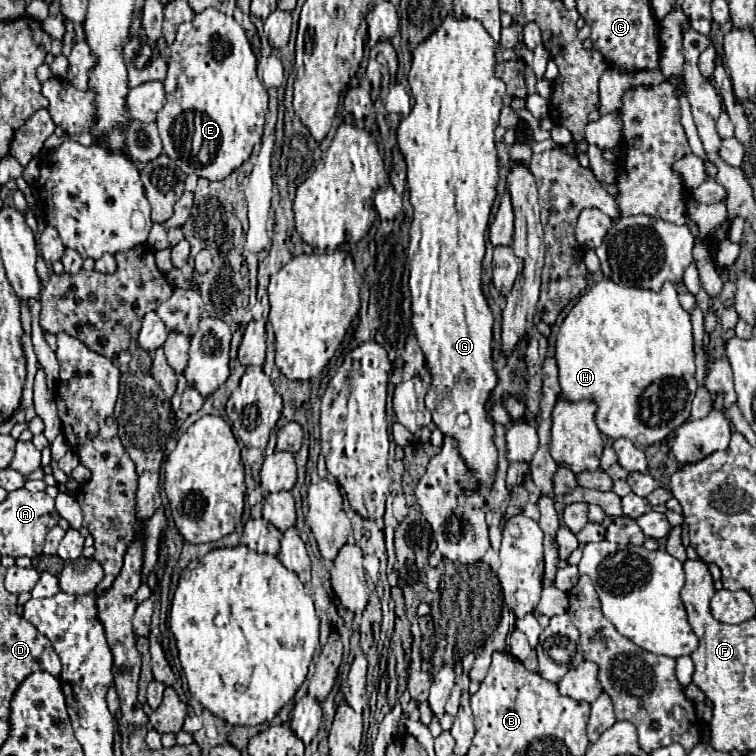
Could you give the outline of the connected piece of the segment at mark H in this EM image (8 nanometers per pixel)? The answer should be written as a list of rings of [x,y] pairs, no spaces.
[[[601,280],[579,298],[557,332],[555,358],[559,366],[561,394],[569,402],[597,402],[597,428],[613,440],[627,438],[643,450],[661,442],[691,416],[691,402],[697,392],[693,346],[689,312],[679,304],[679,294],[671,282],[663,284],[659,292],[653,292],[621,286],[613,280]]]

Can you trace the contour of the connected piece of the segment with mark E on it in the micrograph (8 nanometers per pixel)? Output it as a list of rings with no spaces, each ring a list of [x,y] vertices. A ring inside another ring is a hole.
[[[207,8],[195,14],[193,20],[183,22],[177,38],[171,44],[169,70],[165,78],[167,104],[157,114],[157,128],[163,140],[163,152],[185,172],[197,174],[205,180],[225,180],[253,154],[255,144],[261,142],[267,114],[267,90],[257,78],[257,58],[245,36],[245,30],[227,14]]]

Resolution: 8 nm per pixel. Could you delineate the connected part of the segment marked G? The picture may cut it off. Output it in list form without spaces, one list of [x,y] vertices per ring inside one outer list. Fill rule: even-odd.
[[[447,16],[441,24],[441,28],[437,32],[433,32],[423,44],[419,44],[413,50],[413,64],[411,64],[411,72],[409,72],[409,86],[411,86],[411,94],[415,98],[415,106],[411,108],[411,114],[405,116],[397,128],[397,144],[399,150],[407,162],[407,188],[411,194],[411,206],[415,210],[411,228],[409,228],[409,248],[407,248],[407,256],[409,256],[409,290],[411,290],[411,310],[413,310],[413,330],[415,330],[415,338],[419,342],[419,348],[425,356],[427,368],[431,372],[431,384],[425,396],[425,406],[433,416],[435,426],[441,430],[441,434],[445,436],[453,436],[459,442],[459,454],[463,456],[463,462],[467,464],[467,470],[473,474],[477,486],[475,488],[463,488],[465,494],[473,494],[473,492],[483,492],[483,490],[491,490],[493,482],[495,482],[495,474],[497,474],[497,446],[495,446],[495,428],[491,422],[491,416],[487,412],[487,402],[497,386],[497,370],[493,368],[493,314],[491,308],[487,304],[487,298],[483,296],[481,290],[481,262],[485,256],[485,232],[487,232],[487,224],[489,224],[489,216],[491,216],[491,206],[495,202],[497,196],[497,182],[499,182],[499,174],[497,174],[497,150],[495,150],[495,136],[493,130],[499,124],[499,112],[503,106],[503,96],[505,96],[505,84],[495,76],[495,42],[493,38],[483,30],[479,20],[471,20],[471,18],[461,18],[457,20],[455,16]]]

